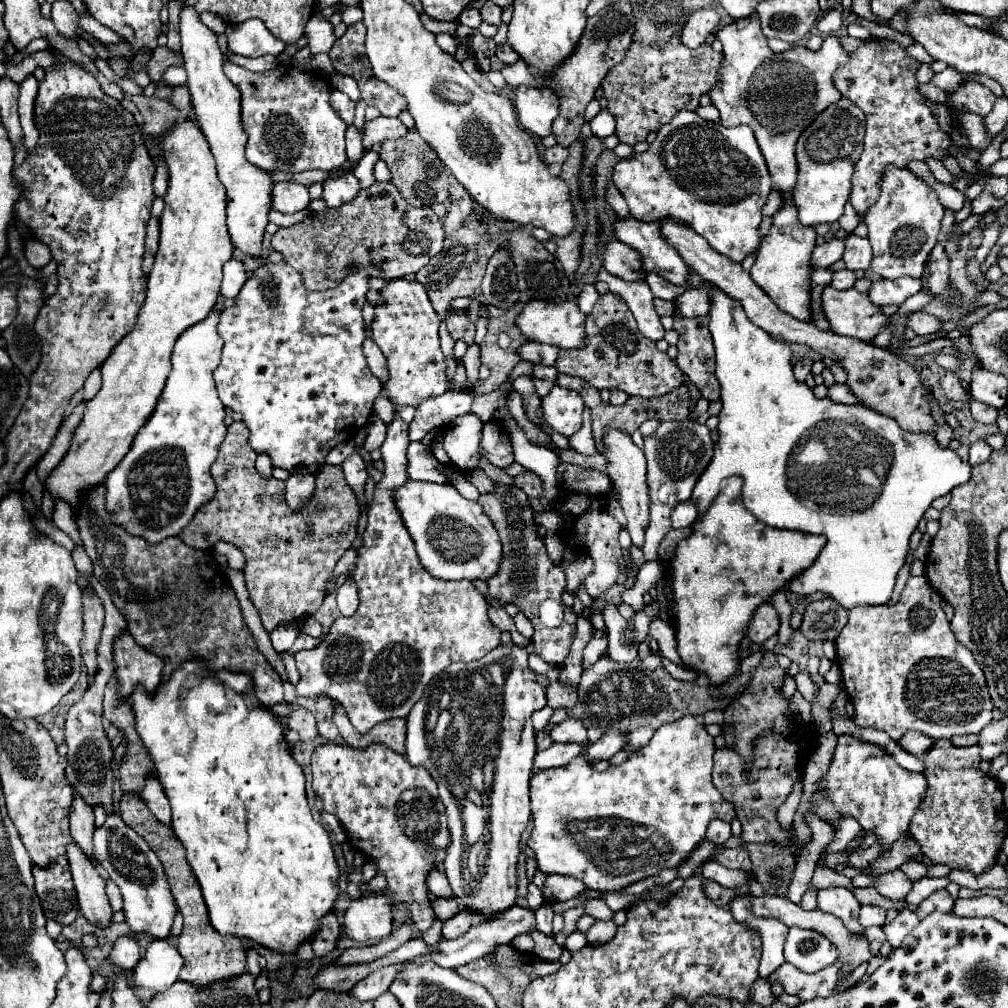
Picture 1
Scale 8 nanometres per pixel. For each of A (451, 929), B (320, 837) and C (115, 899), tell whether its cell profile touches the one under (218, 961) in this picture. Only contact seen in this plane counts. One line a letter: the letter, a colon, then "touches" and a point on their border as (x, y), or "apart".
A: apart
B: touches (200, 888)
C: apart

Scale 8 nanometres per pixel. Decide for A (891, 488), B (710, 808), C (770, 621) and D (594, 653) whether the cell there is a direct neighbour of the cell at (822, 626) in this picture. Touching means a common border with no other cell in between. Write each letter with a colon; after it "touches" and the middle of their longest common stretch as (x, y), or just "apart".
A: touches (839, 603)
B: apart
C: apart
D: apart

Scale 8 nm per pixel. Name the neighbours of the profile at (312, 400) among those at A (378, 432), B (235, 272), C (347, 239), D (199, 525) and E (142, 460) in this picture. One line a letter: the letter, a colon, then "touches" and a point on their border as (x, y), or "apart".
A: touches (368, 420)
B: touches (243, 286)
C: touches (324, 289)
D: touches (248, 437)
E: touches (220, 360)

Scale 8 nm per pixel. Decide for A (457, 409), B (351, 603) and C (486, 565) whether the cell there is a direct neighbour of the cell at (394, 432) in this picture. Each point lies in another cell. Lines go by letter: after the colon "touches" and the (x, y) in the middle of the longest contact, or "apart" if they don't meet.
A: touches (409, 432)
B: touches (358, 598)
C: touches (414, 543)

